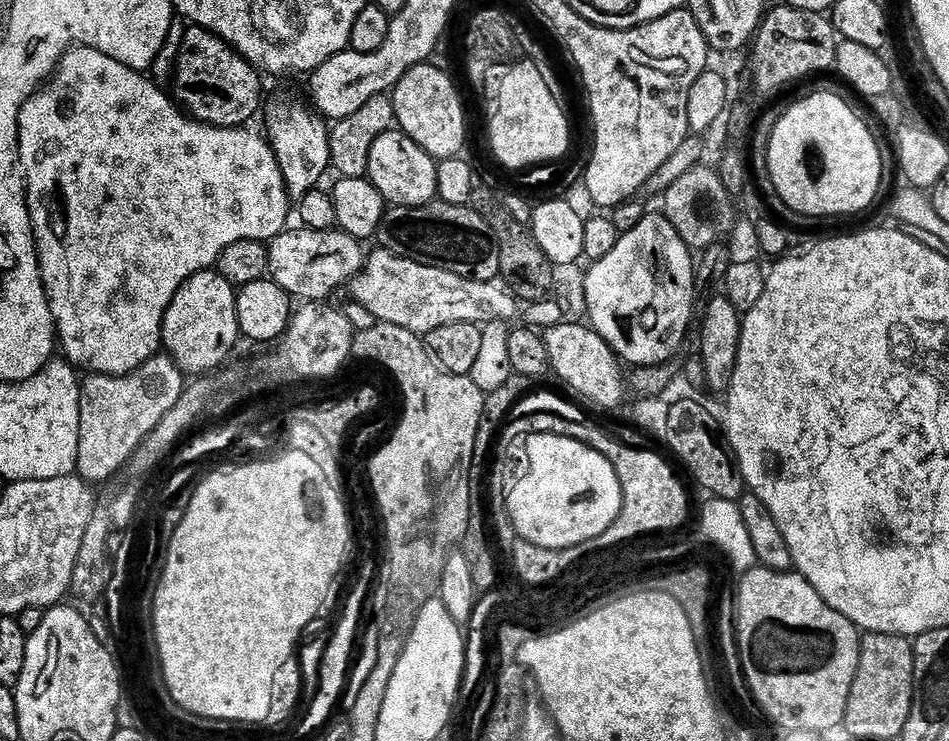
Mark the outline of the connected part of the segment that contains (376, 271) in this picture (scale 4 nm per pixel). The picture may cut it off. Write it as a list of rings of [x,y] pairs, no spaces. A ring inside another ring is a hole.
[[[377,247],[376,252],[367,253],[364,266],[357,276],[350,281],[352,296],[360,308],[365,308],[372,315],[373,321],[390,326],[402,326],[402,330],[410,330],[417,334],[427,334],[439,327],[454,323],[470,323],[483,326],[496,320],[512,322],[516,316],[517,297],[511,288],[499,279],[478,282],[467,280],[458,274],[450,274],[450,270],[438,270],[434,266],[422,266],[422,262],[414,262],[410,258],[396,256],[387,248]]]

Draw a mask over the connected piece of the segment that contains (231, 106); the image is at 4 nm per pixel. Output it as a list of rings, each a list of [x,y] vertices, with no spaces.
[[[188,26],[184,28],[184,37],[180,43],[180,55],[174,65],[174,81],[176,92],[174,96],[186,109],[194,120],[201,120],[203,124],[213,124],[215,128],[239,128],[247,125],[262,112],[264,100],[264,84],[261,73],[245,56],[240,56],[220,36],[215,36],[210,30]]]

